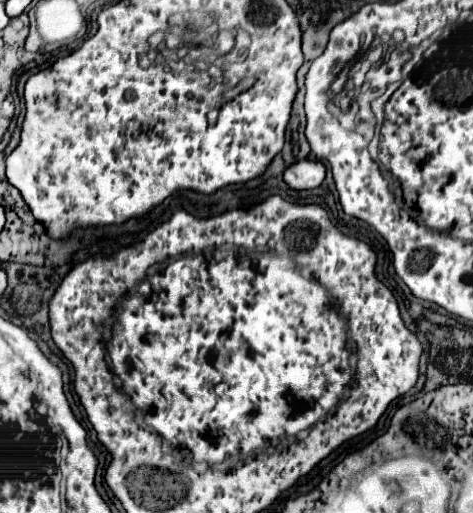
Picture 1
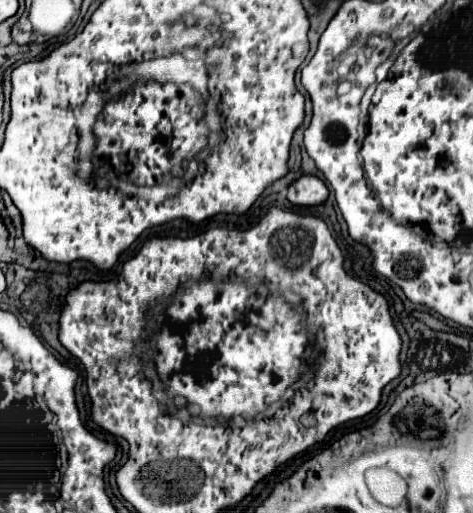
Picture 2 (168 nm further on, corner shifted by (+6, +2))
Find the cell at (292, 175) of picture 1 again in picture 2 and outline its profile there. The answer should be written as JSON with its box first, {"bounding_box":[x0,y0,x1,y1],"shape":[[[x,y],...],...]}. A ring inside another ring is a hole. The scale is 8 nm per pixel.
{"bounding_box":[287,174,327,206],"shape":[[[305,174],[289,184],[287,200],[295,206],[315,206],[327,198],[327,186],[313,174]]]}

